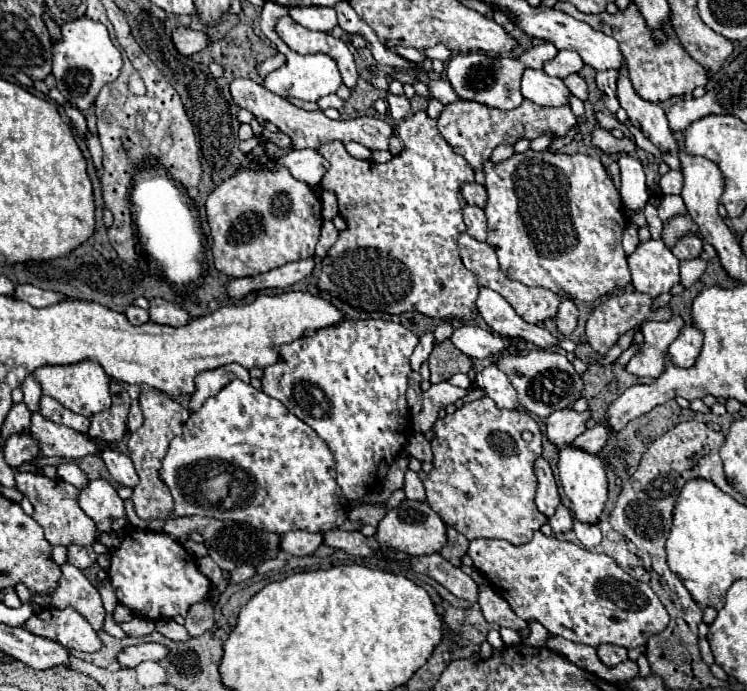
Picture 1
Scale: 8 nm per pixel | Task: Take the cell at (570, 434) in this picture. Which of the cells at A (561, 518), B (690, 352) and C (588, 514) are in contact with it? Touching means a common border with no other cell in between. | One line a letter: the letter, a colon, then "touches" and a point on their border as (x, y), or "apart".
A: apart
B: apart
C: touches (564, 445)

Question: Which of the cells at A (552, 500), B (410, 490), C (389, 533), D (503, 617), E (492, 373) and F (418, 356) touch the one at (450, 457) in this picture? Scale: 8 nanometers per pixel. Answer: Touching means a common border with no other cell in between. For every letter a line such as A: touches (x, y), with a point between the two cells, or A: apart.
A: touches (536, 490)
B: touches (424, 489)
C: touches (436, 513)
D: apart
E: touches (501, 407)
F: apart

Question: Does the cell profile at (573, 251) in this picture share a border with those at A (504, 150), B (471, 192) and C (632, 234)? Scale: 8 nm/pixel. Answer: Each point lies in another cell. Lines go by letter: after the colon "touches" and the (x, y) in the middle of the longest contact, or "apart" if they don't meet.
A: touches (502, 160)
B: touches (486, 195)
C: touches (622, 238)

